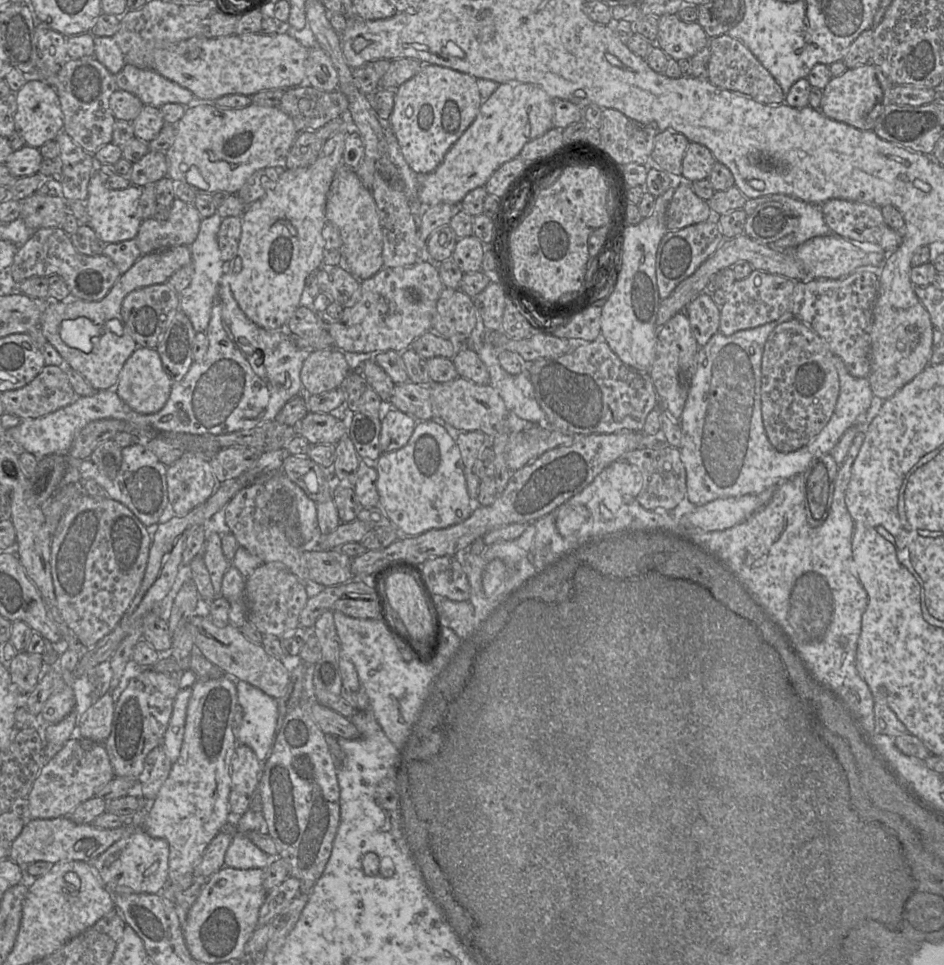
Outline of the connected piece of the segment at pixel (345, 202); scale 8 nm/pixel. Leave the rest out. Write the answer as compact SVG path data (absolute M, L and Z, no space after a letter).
M344 165L337 169L328 192L325 215L339 232L342 263L357 280L368 279L384 267L377 206L371 190L363 185L353 169Z

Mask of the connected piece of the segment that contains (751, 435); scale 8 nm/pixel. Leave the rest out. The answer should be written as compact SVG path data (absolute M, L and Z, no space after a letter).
M787 311L773 322L741 330L730 336L717 332L706 345L699 348L691 387L679 419L681 429L679 451L686 470L687 497L696 507L716 499L759 494L768 488L775 488L782 482L800 475L814 458L830 454L842 435L853 425L861 425L864 430L867 424L867 413L874 403L869 379L853 377L844 362L838 356L833 356L832 362L838 372L840 391L828 423L810 443L793 452L781 453L769 442L761 411L761 364L764 346L768 336L778 325L794 318L792 312Z

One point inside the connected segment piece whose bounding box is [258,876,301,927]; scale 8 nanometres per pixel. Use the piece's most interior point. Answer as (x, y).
(277, 899)

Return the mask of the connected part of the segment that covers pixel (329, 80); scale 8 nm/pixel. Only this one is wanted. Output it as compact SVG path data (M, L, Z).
M319 46L309 49L306 60L306 82L325 92L338 89L338 73L329 56Z

